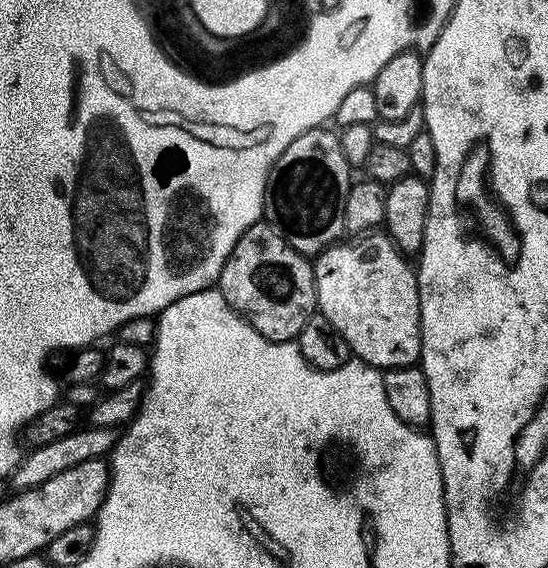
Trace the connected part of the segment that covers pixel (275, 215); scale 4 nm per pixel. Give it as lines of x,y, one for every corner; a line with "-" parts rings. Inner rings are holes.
329,126
313,127
296,141
292,141
282,151
282,156
275,159
274,166
270,168
270,175
266,179
266,206
265,218
296,249
307,257
317,257
321,251
333,247
346,235
344,225
344,201
348,197
348,189
352,182
352,164
344,157
342,140
337,134
330,132

